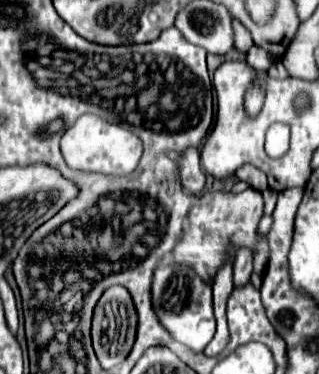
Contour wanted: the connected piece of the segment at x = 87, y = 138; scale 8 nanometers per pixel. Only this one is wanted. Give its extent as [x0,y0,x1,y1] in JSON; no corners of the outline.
[62,114,142,176]

